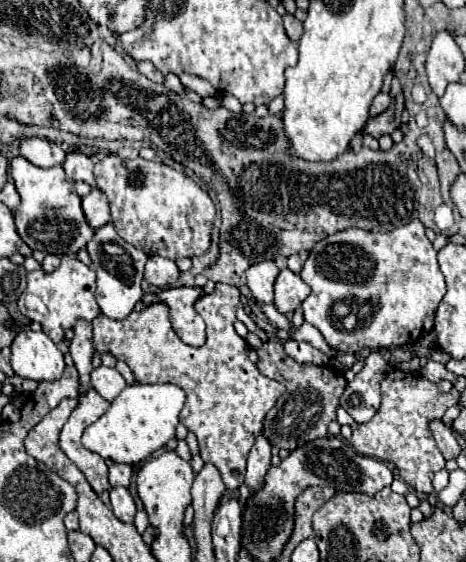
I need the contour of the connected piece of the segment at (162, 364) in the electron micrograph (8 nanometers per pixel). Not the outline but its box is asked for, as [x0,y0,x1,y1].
[93,283,285,489]

